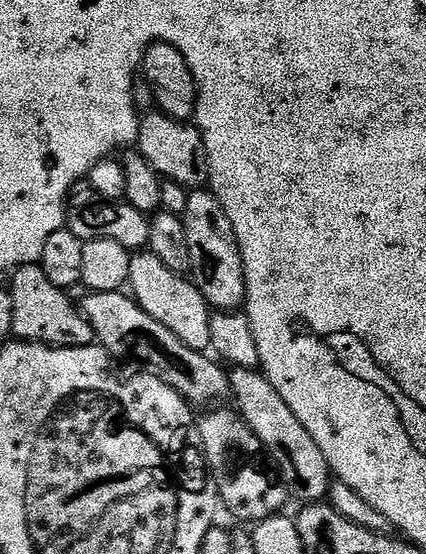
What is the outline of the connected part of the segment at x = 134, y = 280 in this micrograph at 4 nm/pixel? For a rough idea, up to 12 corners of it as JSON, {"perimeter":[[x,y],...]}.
{"perimeter":[[157,254],[132,255],[127,288],[189,350],[210,349],[211,305]]}

